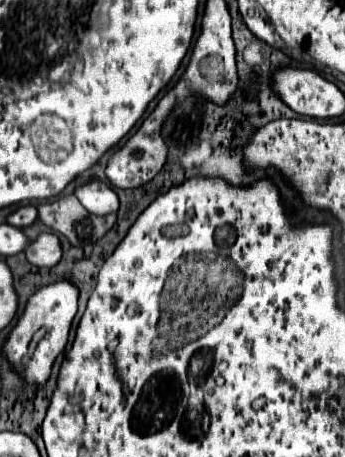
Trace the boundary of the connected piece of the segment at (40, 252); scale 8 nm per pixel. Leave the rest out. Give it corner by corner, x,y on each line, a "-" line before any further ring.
42,233
28,249
26,259
36,267
54,267
62,261
60,239
54,233

